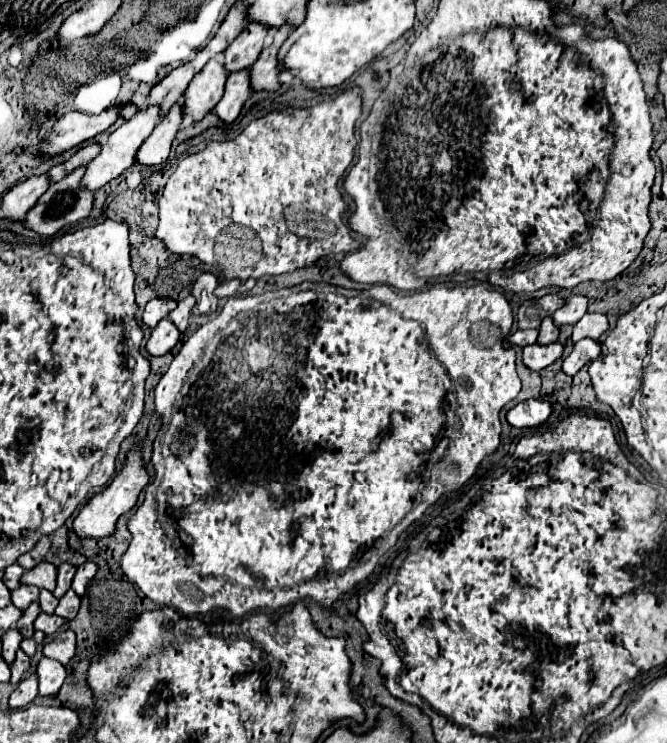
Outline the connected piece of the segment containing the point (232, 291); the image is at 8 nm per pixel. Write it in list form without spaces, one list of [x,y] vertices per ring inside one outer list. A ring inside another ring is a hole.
[[[226,280],[216,288],[218,298],[230,298],[230,296],[238,296],[242,292],[244,292],[244,286],[240,280]]]

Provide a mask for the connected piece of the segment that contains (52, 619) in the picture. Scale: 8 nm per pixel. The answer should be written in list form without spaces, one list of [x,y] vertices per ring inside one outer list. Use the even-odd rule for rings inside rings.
[[[40,614],[40,616],[36,618],[36,622],[34,622],[34,628],[36,628],[36,630],[42,630],[44,634],[54,634],[54,632],[60,630],[60,626],[62,626],[64,622],[66,622],[66,620],[62,620],[62,618],[56,616],[56,614]]]

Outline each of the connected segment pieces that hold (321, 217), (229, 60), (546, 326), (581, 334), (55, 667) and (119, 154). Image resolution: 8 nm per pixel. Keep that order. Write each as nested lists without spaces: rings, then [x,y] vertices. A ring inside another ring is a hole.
[[[358,86],[346,90],[344,94],[340,94],[334,100],[328,102],[320,102],[312,108],[286,108],[286,110],[274,110],[268,112],[266,116],[250,122],[242,134],[238,134],[234,140],[226,140],[226,142],[210,142],[202,152],[186,156],[176,172],[170,176],[158,204],[160,204],[160,224],[158,224],[158,232],[156,238],[160,238],[166,248],[174,254],[192,254],[196,258],[200,258],[204,264],[218,264],[224,278],[240,278],[242,282],[246,282],[248,278],[262,278],[262,276],[278,276],[284,272],[294,272],[298,268],[306,268],[310,264],[314,264],[318,258],[328,256],[328,254],[340,254],[340,252],[354,252],[360,248],[360,244],[352,238],[350,228],[346,224],[346,212],[348,212],[348,204],[344,202],[344,196],[338,188],[340,178],[344,176],[346,168],[350,166],[352,158],[354,158],[354,150],[357,140],[354,137],[354,127],[356,120],[362,116],[362,90]]]
[[[248,24],[244,32],[230,44],[230,48],[224,52],[226,56],[226,70],[242,70],[256,62],[264,48],[264,40],[270,34],[270,28],[262,28],[262,24]]]
[[[548,316],[542,320],[540,324],[540,336],[538,336],[538,344],[550,344],[550,342],[556,342],[558,336],[560,336],[560,328],[554,324],[554,320]]]
[[[586,314],[576,326],[574,326],[574,334],[572,340],[578,342],[582,338],[594,338],[598,340],[606,330],[608,330],[608,316],[604,314]]]
[[[42,658],[38,662],[38,676],[40,676],[38,692],[42,696],[54,696],[66,680],[66,668],[62,664],[58,664],[56,660]]]
[[[154,104],[154,106],[148,106],[144,110],[138,110],[128,122],[124,122],[118,130],[114,130],[108,136],[108,142],[102,146],[102,152],[86,166],[86,174],[84,174],[82,186],[88,188],[88,190],[98,190],[106,182],[110,182],[112,178],[120,176],[124,170],[128,170],[134,164],[134,156],[138,154],[138,148],[142,146],[142,140],[146,140],[146,136],[150,136],[150,132],[156,128],[156,124],[160,120],[162,120],[160,108]]]

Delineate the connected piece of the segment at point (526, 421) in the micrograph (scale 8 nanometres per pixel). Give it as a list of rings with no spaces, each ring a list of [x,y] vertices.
[[[530,398],[520,404],[516,404],[512,410],[508,410],[506,418],[516,428],[534,428],[544,424],[554,410],[554,404],[540,398]]]

